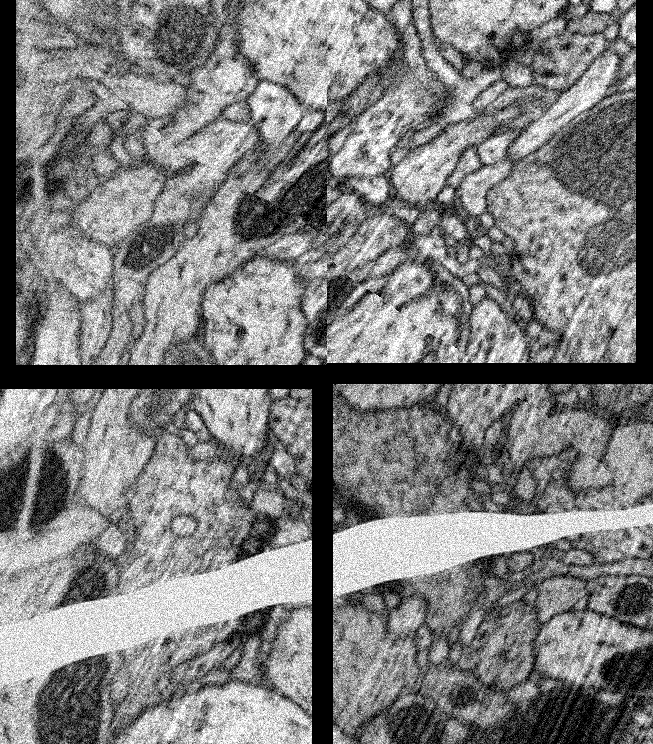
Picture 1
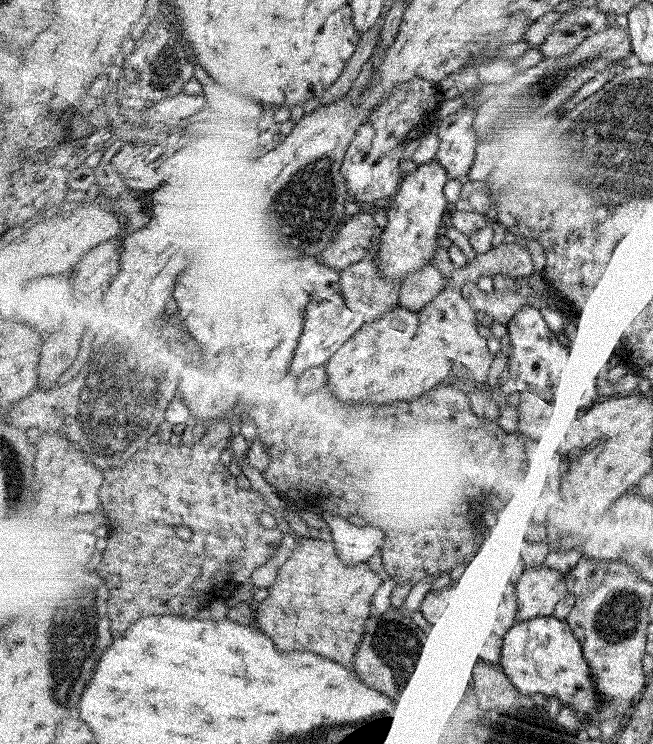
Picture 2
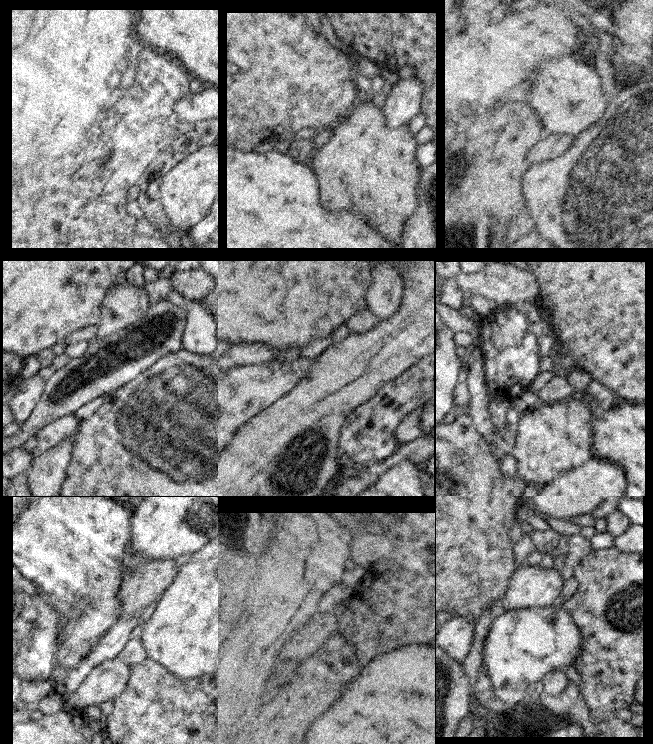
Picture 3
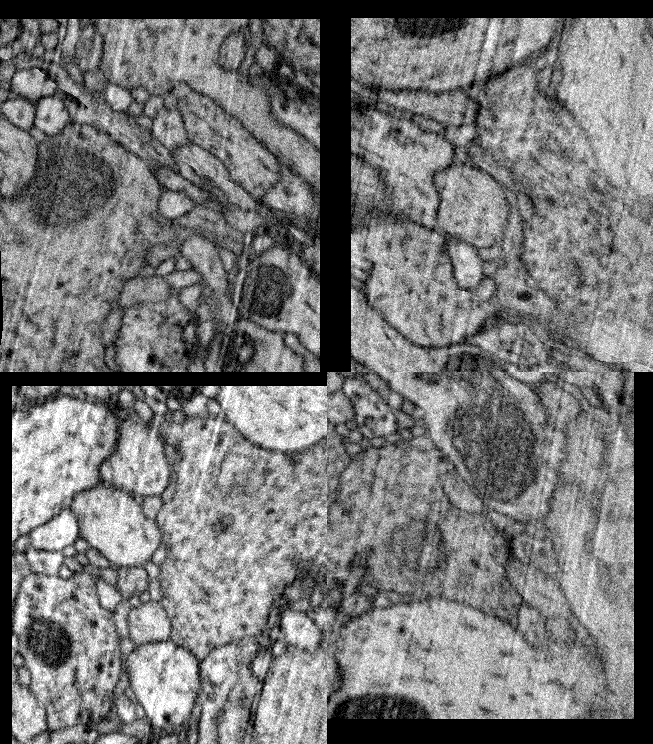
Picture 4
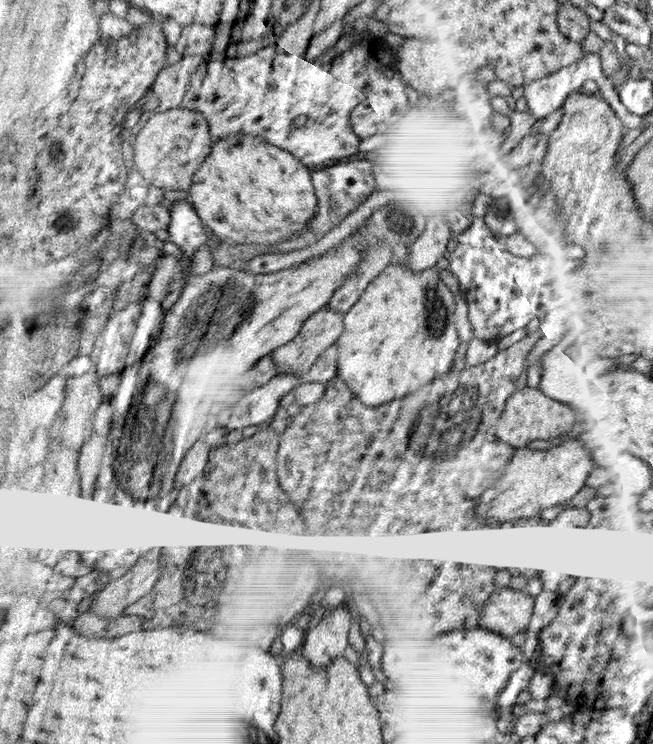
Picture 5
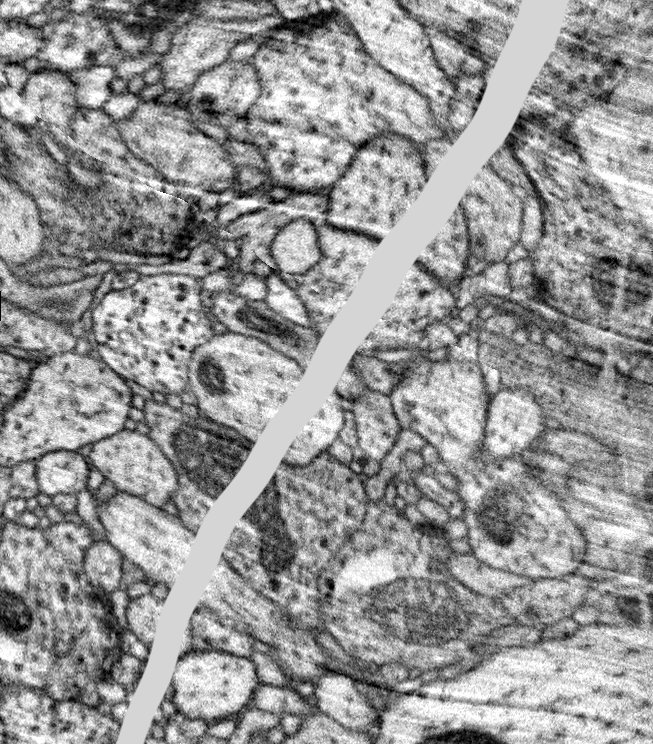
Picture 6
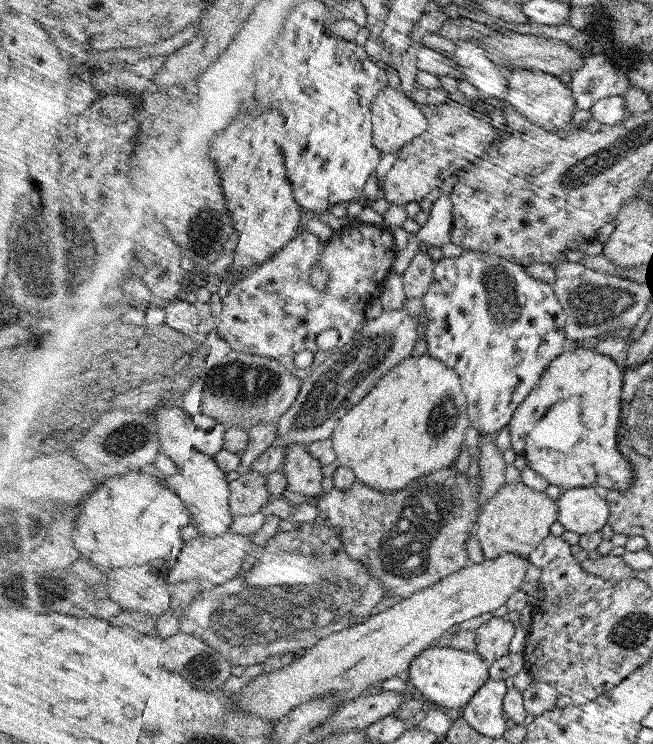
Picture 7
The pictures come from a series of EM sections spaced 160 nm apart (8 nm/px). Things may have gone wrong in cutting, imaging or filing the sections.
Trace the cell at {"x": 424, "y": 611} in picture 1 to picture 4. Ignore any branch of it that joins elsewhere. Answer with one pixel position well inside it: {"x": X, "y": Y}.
{"x": 300, "y": 633}

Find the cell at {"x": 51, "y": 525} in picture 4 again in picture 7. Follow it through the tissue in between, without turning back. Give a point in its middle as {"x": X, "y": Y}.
{"x": 580, "y": 511}

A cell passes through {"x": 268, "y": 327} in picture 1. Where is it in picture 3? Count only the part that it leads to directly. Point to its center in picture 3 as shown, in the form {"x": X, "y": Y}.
{"x": 70, "y": 545}

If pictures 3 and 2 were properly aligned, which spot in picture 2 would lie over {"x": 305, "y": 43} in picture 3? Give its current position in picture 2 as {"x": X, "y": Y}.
{"x": 240, "y": 502}

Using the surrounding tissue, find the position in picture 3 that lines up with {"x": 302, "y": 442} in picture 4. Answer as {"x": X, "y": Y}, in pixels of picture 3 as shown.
{"x": 179, "y": 676}

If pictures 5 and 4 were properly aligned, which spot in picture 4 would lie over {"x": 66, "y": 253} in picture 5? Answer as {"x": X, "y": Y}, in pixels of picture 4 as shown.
{"x": 569, "y": 323}

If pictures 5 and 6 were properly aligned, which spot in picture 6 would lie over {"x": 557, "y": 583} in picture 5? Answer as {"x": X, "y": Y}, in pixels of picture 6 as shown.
{"x": 96, "y": 576}

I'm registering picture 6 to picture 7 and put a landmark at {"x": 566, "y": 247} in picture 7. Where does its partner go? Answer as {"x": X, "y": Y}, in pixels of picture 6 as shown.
{"x": 88, "y": 259}

